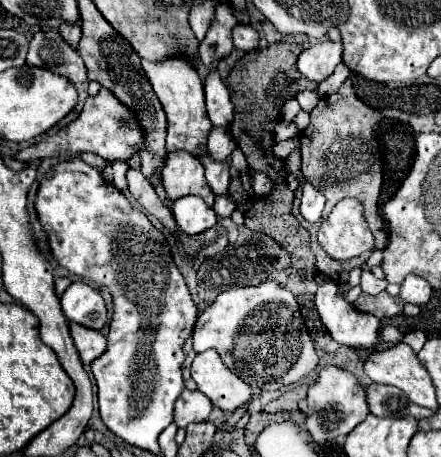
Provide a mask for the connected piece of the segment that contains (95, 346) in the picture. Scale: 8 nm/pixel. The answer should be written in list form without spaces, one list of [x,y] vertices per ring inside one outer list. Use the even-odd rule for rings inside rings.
[[[69,323],[71,329],[71,337],[75,341],[75,347],[81,355],[83,365],[89,365],[93,359],[97,359],[101,353],[105,353],[105,337],[95,331],[95,329],[87,329],[79,323]]]

